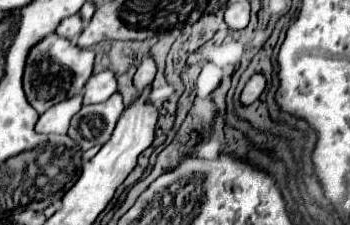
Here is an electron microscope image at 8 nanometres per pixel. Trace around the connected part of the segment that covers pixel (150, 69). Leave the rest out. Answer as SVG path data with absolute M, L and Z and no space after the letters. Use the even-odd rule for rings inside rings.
M146 54L144 60L142 60L142 64L140 64L138 70L136 70L136 76L134 76L134 86L136 86L136 90L140 90L142 86L150 84L150 82L154 80L154 76L156 76L156 62L154 62L152 54Z

